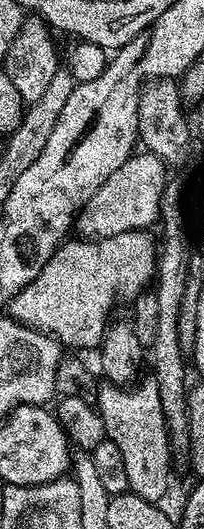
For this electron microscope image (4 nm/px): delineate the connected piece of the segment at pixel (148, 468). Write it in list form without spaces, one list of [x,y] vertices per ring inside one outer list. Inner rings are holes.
[[[145,376],[127,385],[102,384],[102,389],[100,386],[95,393],[95,408],[103,419],[107,440],[115,443],[123,455],[129,492],[148,501],[161,503],[169,489],[169,464],[175,453],[169,444],[163,403],[159,403],[159,383],[156,377]]]

